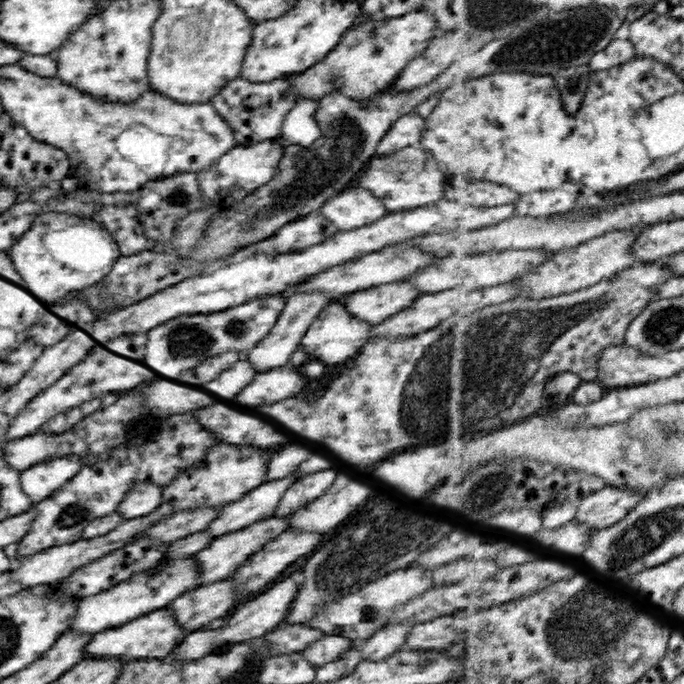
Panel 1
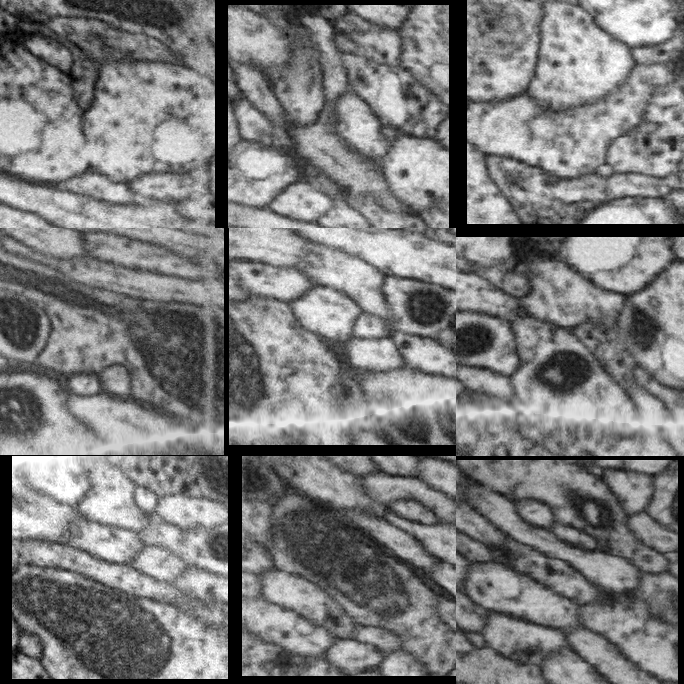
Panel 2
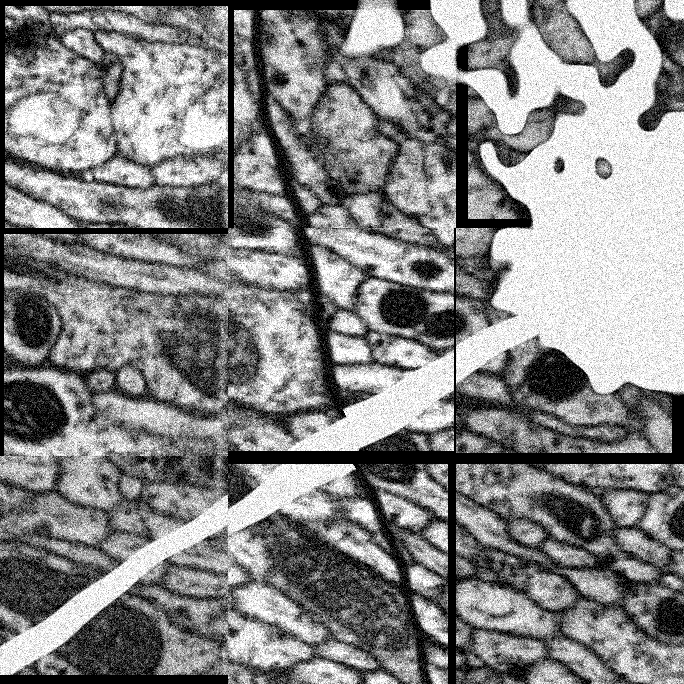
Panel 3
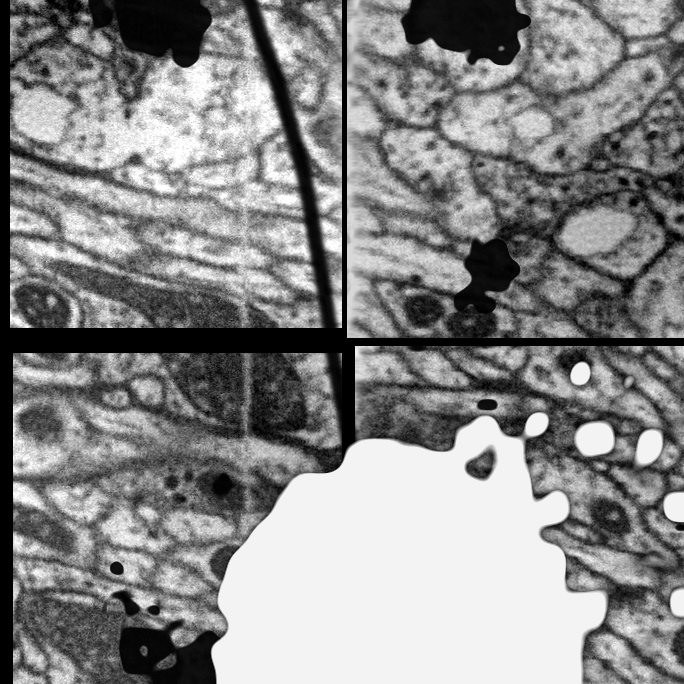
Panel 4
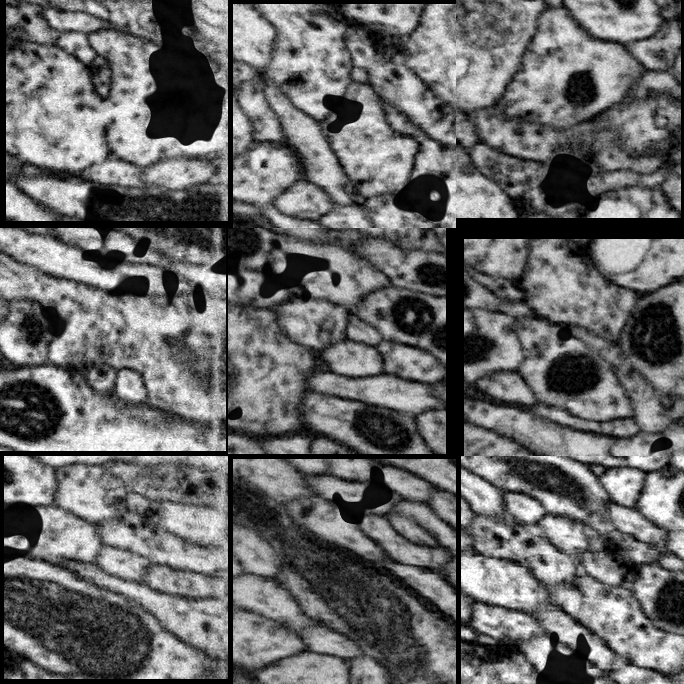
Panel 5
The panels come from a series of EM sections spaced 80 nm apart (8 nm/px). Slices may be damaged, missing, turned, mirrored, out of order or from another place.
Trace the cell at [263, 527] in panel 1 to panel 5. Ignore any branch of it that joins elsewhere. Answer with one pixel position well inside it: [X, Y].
[376, 526]

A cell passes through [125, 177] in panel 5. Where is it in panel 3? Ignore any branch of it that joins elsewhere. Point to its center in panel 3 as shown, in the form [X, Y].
[116, 171]

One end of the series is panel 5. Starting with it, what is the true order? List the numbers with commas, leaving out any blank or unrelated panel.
5, 3, 2, 4, 1

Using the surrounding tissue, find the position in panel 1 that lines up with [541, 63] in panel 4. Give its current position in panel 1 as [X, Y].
[135, 81]

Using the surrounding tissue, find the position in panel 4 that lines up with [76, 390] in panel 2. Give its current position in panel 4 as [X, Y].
[110, 405]

